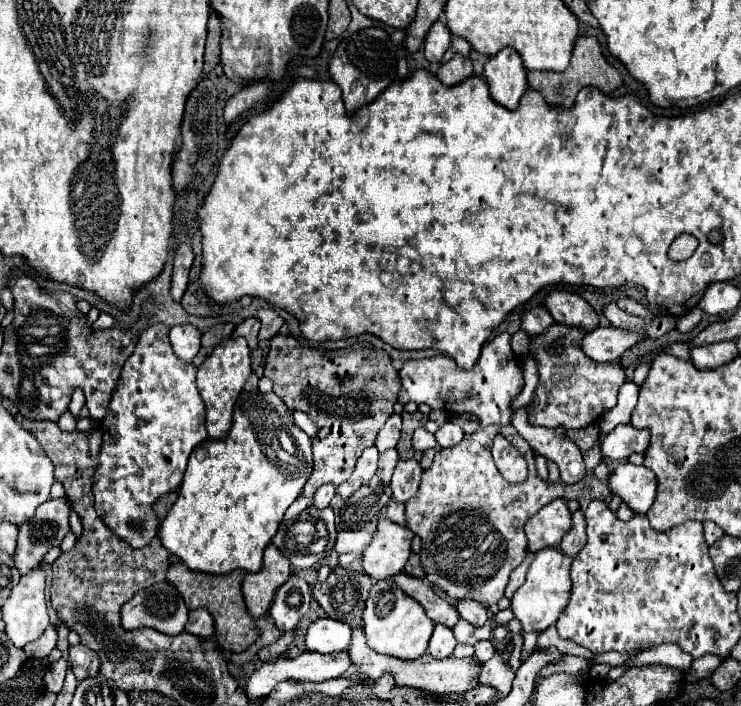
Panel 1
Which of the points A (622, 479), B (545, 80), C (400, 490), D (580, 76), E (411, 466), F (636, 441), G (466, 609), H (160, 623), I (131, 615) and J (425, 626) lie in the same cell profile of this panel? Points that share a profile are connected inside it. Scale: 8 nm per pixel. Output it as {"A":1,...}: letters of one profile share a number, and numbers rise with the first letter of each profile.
{"A":1,"B":2,"C":3,"D":2,"E":3,"F":4,"G":5,"H":6,"I":6,"J":7}

